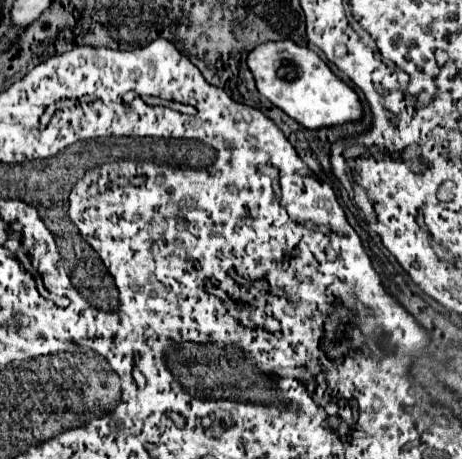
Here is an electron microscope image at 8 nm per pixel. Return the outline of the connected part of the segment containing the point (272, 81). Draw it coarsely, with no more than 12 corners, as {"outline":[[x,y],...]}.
{"outline":[[289,39],[249,53],[259,93],[305,129],[363,117],[357,93]]}

